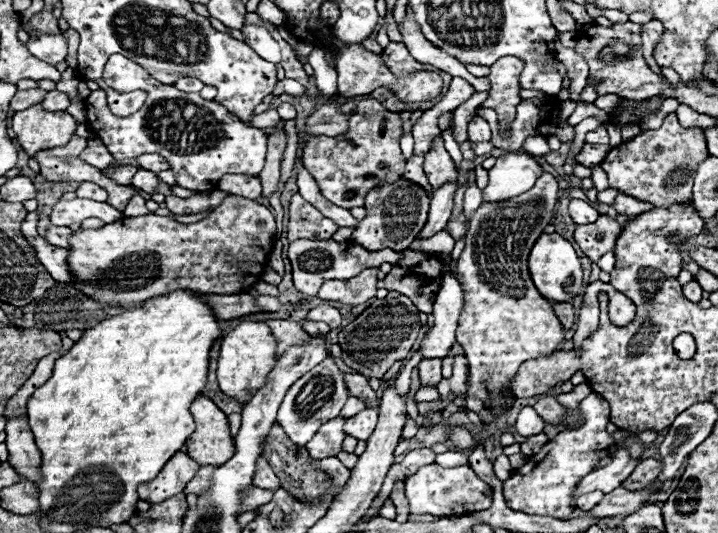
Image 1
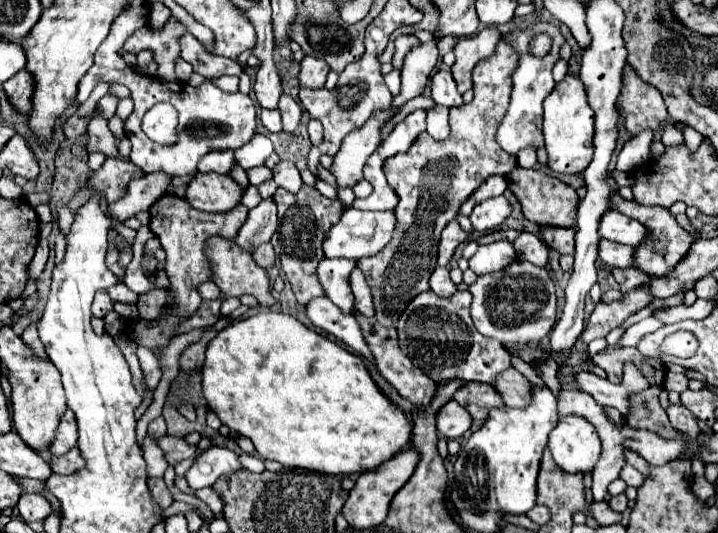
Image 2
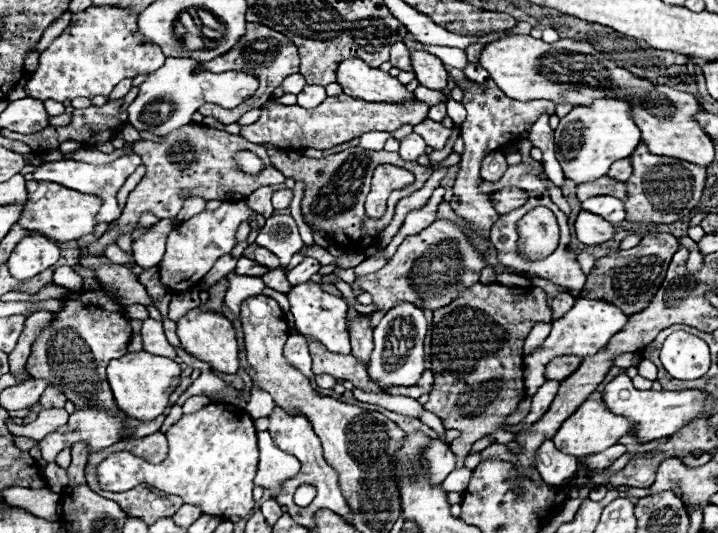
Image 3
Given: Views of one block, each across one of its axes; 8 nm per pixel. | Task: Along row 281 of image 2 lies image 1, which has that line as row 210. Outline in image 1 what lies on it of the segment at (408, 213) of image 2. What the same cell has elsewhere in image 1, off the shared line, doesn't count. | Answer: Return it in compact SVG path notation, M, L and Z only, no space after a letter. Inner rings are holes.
M406 178L396 182L382 182L366 194L364 200L366 218L358 222L356 230L352 232L352 240L362 244L364 248L378 250L378 248L398 248L406 250L412 240L416 240L418 232L424 228L430 210L430 194L420 186Z

